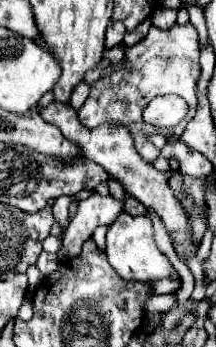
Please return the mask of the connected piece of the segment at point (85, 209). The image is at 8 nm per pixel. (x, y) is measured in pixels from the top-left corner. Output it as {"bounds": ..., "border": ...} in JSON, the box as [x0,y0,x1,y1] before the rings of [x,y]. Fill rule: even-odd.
{"bounds":[59,194,123,262],"border":[[[91,194],[87,200],[79,202],[77,214],[71,218],[65,234],[63,234],[63,248],[59,250],[59,260],[65,262],[81,252],[85,240],[93,236],[93,230],[101,224],[111,224],[123,212],[123,202],[115,200],[113,196]]]}

